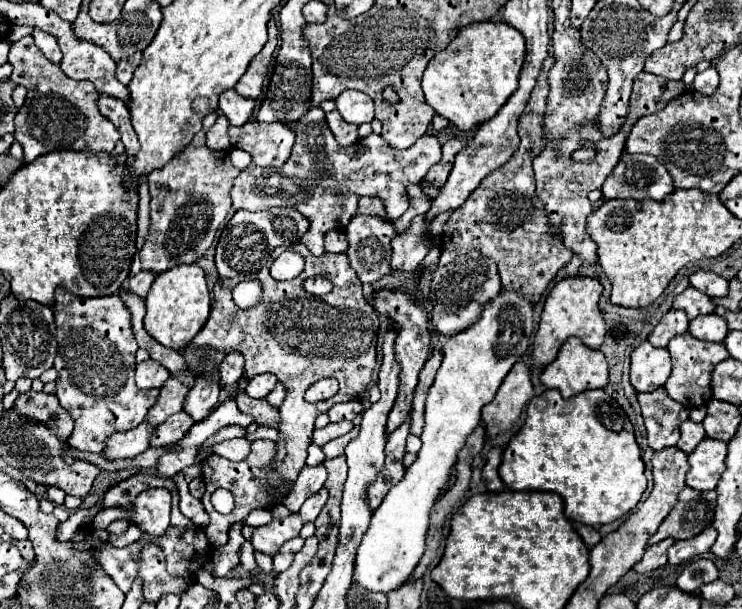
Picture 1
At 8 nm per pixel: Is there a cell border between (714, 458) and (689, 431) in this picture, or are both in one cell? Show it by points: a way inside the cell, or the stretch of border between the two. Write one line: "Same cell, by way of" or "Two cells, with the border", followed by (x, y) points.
Two cells, with the border (688, 455), (692, 454), (694, 448), (696, 448), (696, 446), (706, 437)

